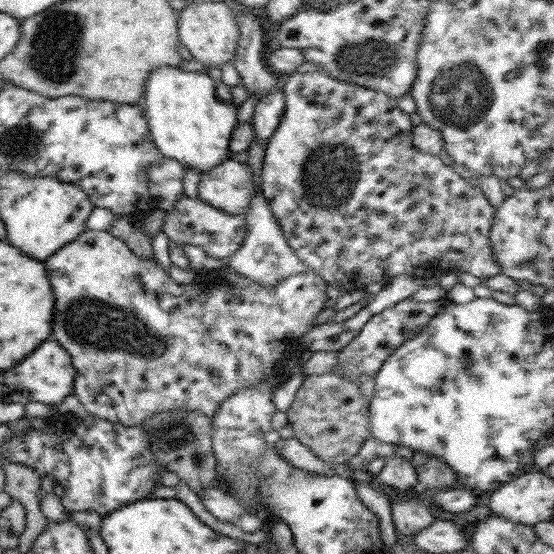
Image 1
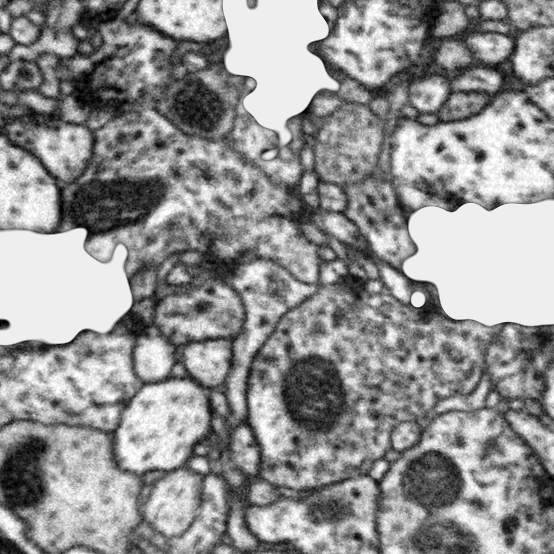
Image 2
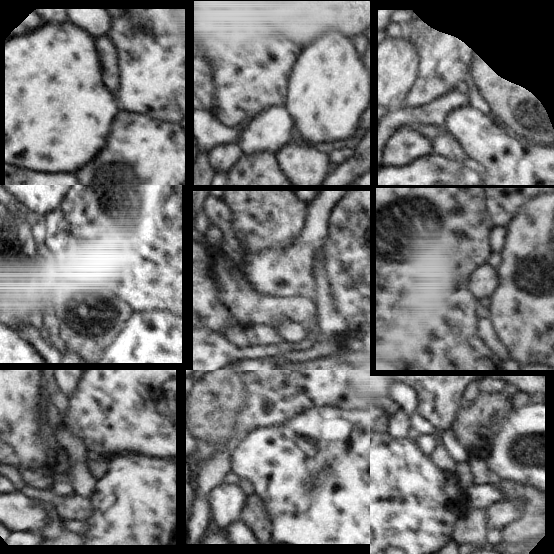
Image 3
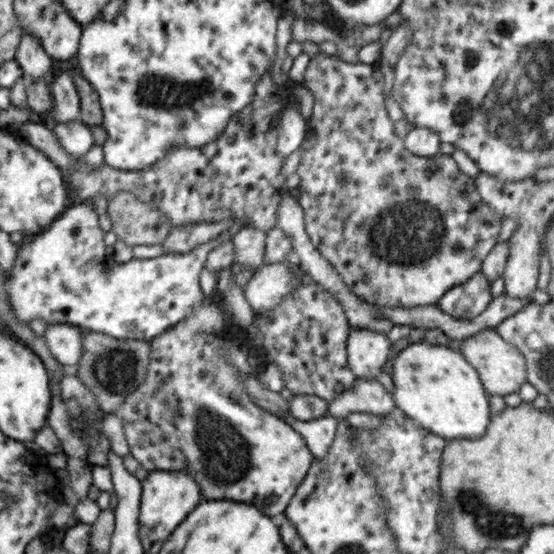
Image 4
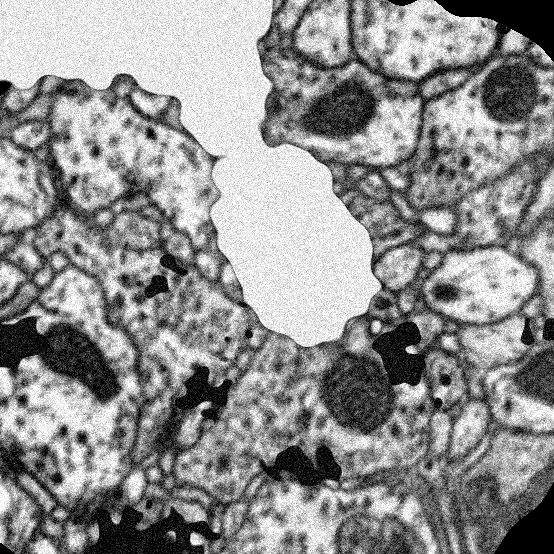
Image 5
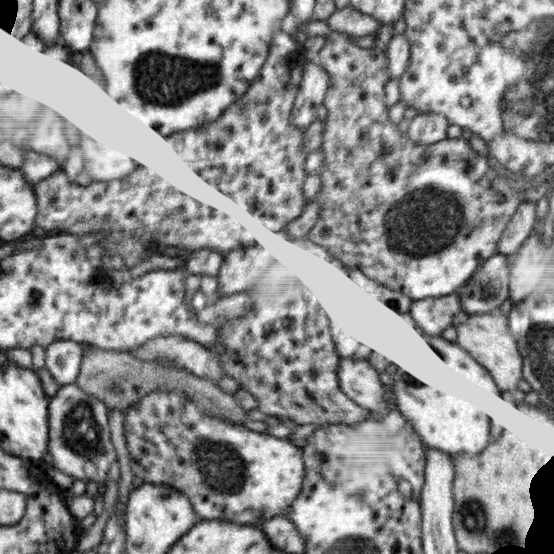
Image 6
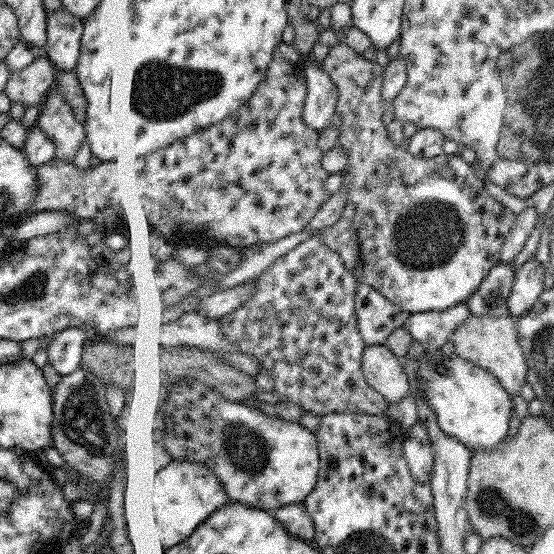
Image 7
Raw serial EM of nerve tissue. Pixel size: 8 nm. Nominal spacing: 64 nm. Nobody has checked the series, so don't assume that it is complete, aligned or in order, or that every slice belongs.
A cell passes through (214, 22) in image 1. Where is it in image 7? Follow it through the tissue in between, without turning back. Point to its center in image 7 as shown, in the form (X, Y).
(494, 342)

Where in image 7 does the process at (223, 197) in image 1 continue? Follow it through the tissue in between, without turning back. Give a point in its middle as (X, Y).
(383, 370)

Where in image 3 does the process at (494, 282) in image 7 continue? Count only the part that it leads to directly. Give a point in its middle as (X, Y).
(406, 144)

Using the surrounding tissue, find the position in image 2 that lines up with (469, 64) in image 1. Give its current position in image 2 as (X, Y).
(435, 517)

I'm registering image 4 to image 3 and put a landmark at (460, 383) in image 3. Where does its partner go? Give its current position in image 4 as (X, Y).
(353, 73)

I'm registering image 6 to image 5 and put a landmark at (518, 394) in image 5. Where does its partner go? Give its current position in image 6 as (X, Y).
(546, 323)

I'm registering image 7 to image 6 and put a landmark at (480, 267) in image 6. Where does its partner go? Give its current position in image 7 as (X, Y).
(480, 278)

